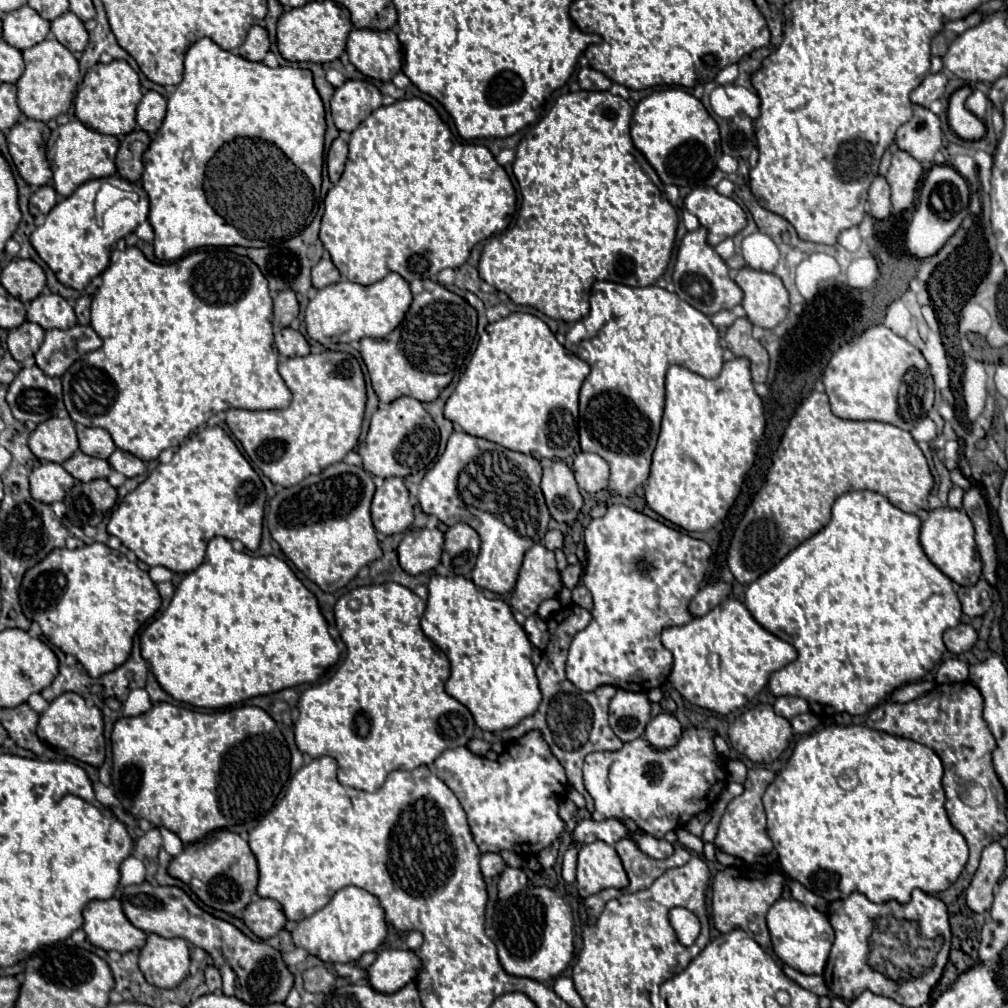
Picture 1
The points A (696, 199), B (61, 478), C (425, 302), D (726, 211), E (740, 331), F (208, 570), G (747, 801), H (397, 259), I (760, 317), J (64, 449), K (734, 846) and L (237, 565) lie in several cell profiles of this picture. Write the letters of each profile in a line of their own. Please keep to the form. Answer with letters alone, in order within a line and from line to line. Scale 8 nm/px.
A D
B
C
E
F L
G K
H
I
J

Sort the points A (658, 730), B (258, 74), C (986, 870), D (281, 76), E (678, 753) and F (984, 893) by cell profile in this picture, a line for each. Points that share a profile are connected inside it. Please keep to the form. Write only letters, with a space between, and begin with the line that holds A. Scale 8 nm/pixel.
A
B D
C F
E

